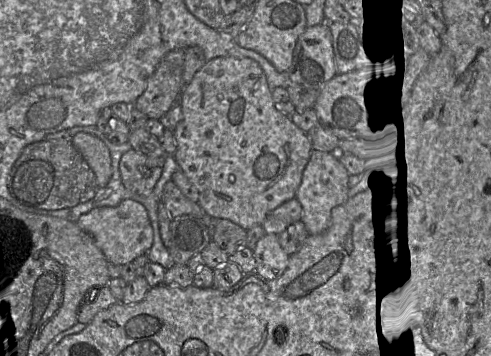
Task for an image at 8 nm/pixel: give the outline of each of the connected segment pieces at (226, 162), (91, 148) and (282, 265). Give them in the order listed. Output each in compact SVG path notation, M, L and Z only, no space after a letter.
M219 56L206 61L195 73L191 81L184 86L179 98L179 104L182 110L182 118L173 131L176 142L176 150L173 157L178 164L178 169L184 172L197 189L199 194L197 202L208 216L214 219L228 219L243 229L249 230L256 225L261 225L268 214L282 203L296 197L302 180L302 174L309 161L313 146L308 134L296 126L291 118L275 105L266 75L255 60L233 56Z
M84 132L73 135L71 142L95 174L98 187L106 186L111 178L111 157L106 144Z
M268 233L258 240L253 255L256 262L255 272L267 280L283 274L290 256L281 247L278 235Z

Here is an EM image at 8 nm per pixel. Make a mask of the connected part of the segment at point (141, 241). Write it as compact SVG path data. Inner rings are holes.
M131 199L121 201L113 207L97 207L77 220L77 225L87 232L108 262L116 265L131 263L137 257L147 254L153 243L153 229L146 208Z

